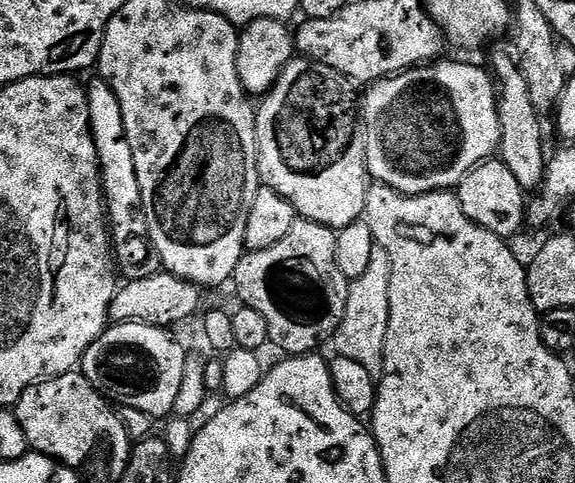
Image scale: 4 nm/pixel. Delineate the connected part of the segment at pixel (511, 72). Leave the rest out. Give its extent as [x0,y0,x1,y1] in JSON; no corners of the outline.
[491,46,547,192]

